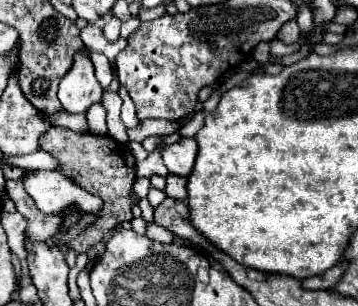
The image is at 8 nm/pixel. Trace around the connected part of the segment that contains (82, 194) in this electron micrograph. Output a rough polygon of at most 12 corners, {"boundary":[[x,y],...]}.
{"boundary":[[26,171],[26,193],[46,215],[104,201],[58,171]]}

